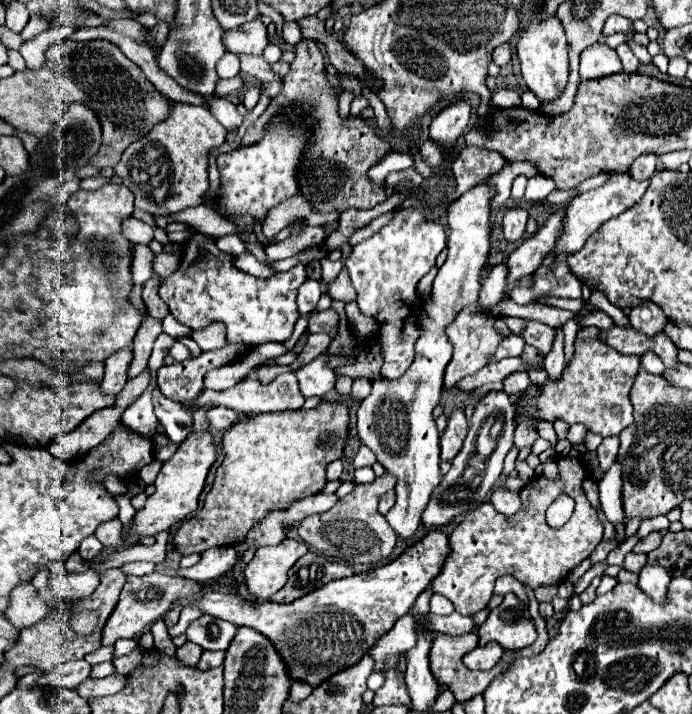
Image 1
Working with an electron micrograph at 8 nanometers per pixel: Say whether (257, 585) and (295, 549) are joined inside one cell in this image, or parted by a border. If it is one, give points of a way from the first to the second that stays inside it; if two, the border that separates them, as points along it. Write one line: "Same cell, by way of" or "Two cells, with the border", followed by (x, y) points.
Same cell, by way of (274, 562)

